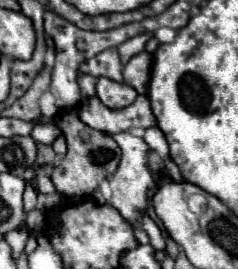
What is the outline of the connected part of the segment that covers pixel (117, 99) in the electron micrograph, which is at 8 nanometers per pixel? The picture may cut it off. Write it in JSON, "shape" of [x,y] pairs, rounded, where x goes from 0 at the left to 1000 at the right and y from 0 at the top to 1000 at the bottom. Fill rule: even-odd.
{"shape":[[[412,290],[403,357],[420,364],[420,379],[445,401],[496,409],[496,401],[546,394],[580,349],[571,349],[571,335],[555,320],[538,320],[521,305],[479,305],[462,290]]]}

